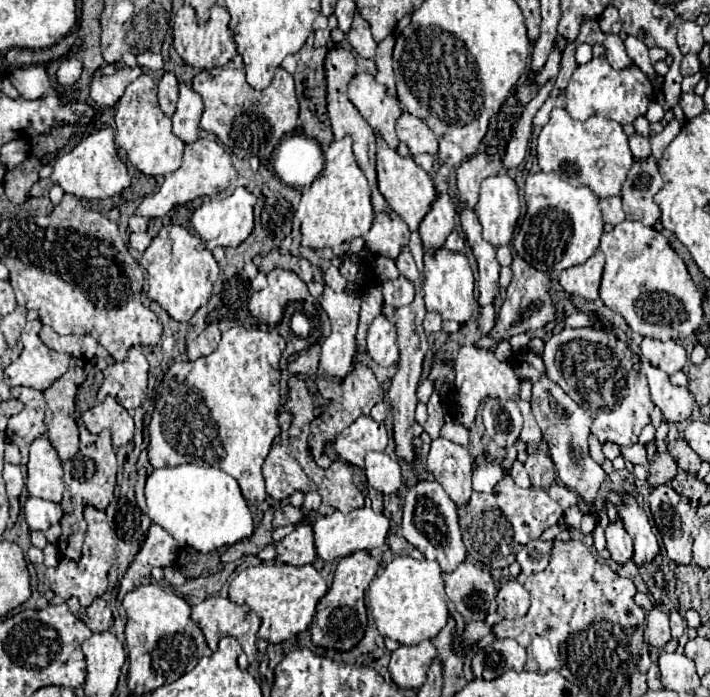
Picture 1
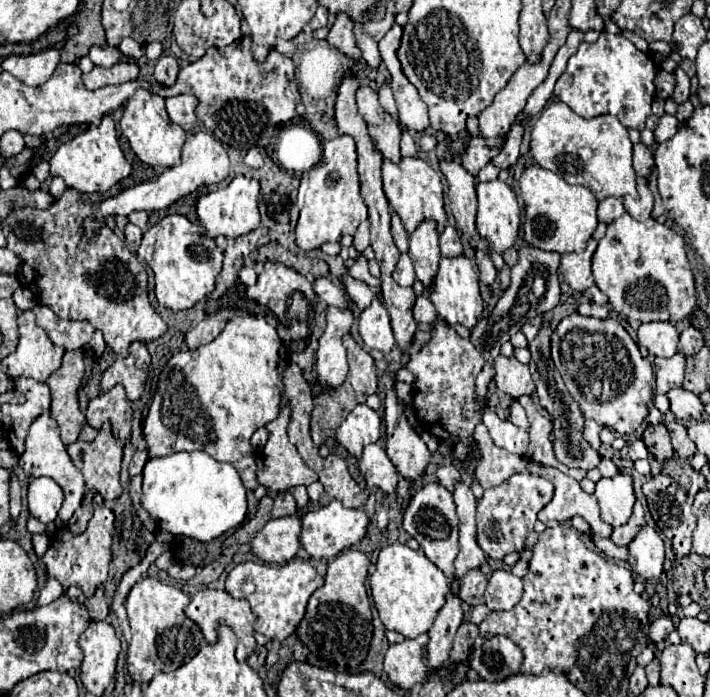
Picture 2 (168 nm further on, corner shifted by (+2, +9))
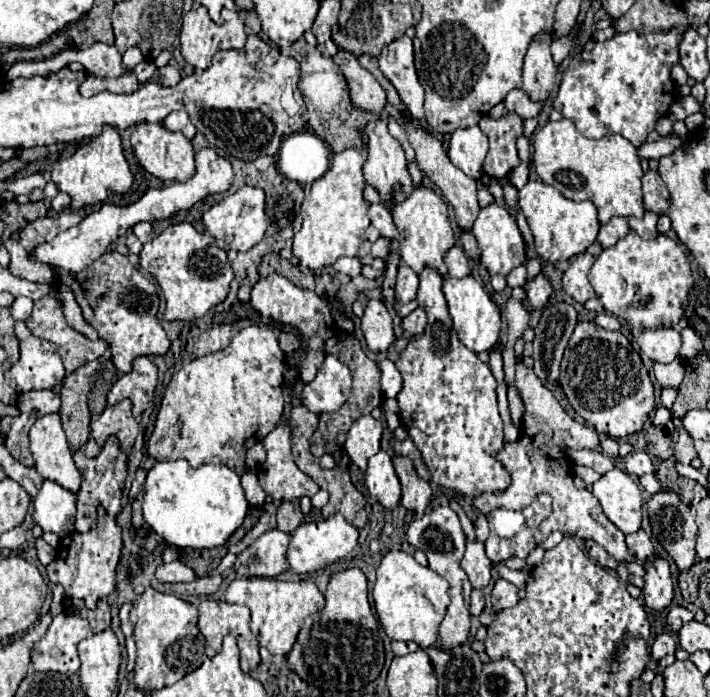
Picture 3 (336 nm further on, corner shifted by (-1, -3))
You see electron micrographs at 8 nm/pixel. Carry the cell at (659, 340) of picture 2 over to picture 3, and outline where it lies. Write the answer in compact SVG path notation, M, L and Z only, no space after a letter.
M675 328L643 330L637 342L641 352L659 364L673 362L679 356L679 348L681 348L681 336Z

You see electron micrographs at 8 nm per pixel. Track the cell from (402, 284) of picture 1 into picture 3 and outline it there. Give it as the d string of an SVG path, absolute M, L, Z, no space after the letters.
M401 264L399 274L397 274L397 286L395 286L397 300L401 304L407 304L409 300L413 300L417 294L417 286L419 286L417 274L407 264Z

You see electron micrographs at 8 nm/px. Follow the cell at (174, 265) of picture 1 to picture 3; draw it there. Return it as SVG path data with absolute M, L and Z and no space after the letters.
M187 222L167 226L155 240L143 244L139 258L141 268L147 270L163 290L167 300L167 308L163 312L165 320L197 320L205 316L209 308L225 300L233 280L227 252L213 244L211 234L199 234Z

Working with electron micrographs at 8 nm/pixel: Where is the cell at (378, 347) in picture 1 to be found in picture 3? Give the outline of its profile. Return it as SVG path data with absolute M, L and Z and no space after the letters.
M369 300L361 318L361 330L371 352L387 352L387 348L395 342L391 314L381 300Z

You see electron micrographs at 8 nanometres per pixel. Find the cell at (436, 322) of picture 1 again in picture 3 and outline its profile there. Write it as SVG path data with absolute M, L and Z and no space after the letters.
M421 306L413 310L407 318L403 318L403 330L411 336L419 336L425 330L425 326L427 326L427 314Z

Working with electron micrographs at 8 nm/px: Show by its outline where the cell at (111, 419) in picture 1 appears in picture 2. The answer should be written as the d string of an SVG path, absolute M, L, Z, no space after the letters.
M114 386L106 394L96 396L90 400L86 410L86 420L94 428L102 428L106 420L112 424L112 432L118 440L129 438L132 427L132 406L126 398L122 386Z

